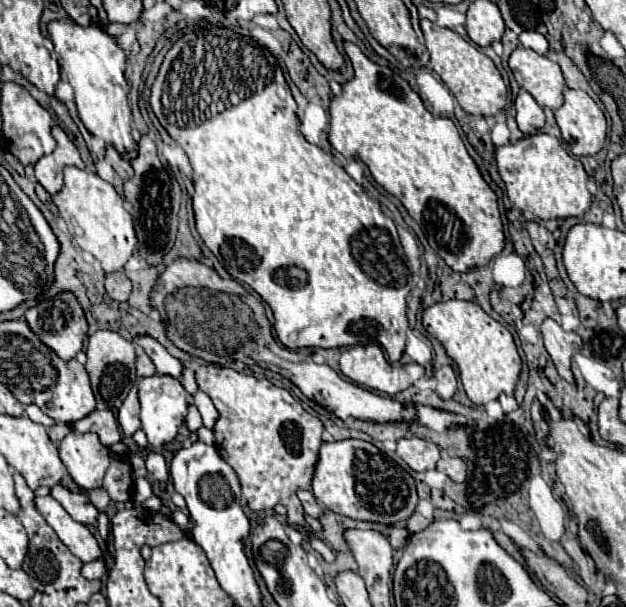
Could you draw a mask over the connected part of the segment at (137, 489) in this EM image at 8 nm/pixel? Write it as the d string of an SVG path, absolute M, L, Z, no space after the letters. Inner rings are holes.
M136 479L136 483L134 483L134 501L142 503L148 497L152 497L152 485L146 479Z

